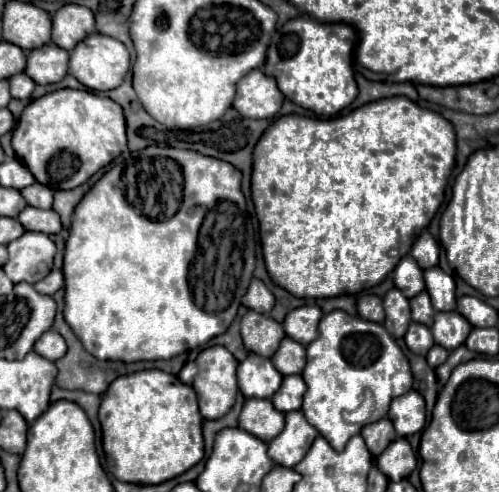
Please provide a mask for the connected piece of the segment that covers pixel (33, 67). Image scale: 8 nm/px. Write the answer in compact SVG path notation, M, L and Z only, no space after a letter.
M47 43L39 49L29 51L25 73L39 85L57 83L67 75L69 53L59 49L55 43Z

